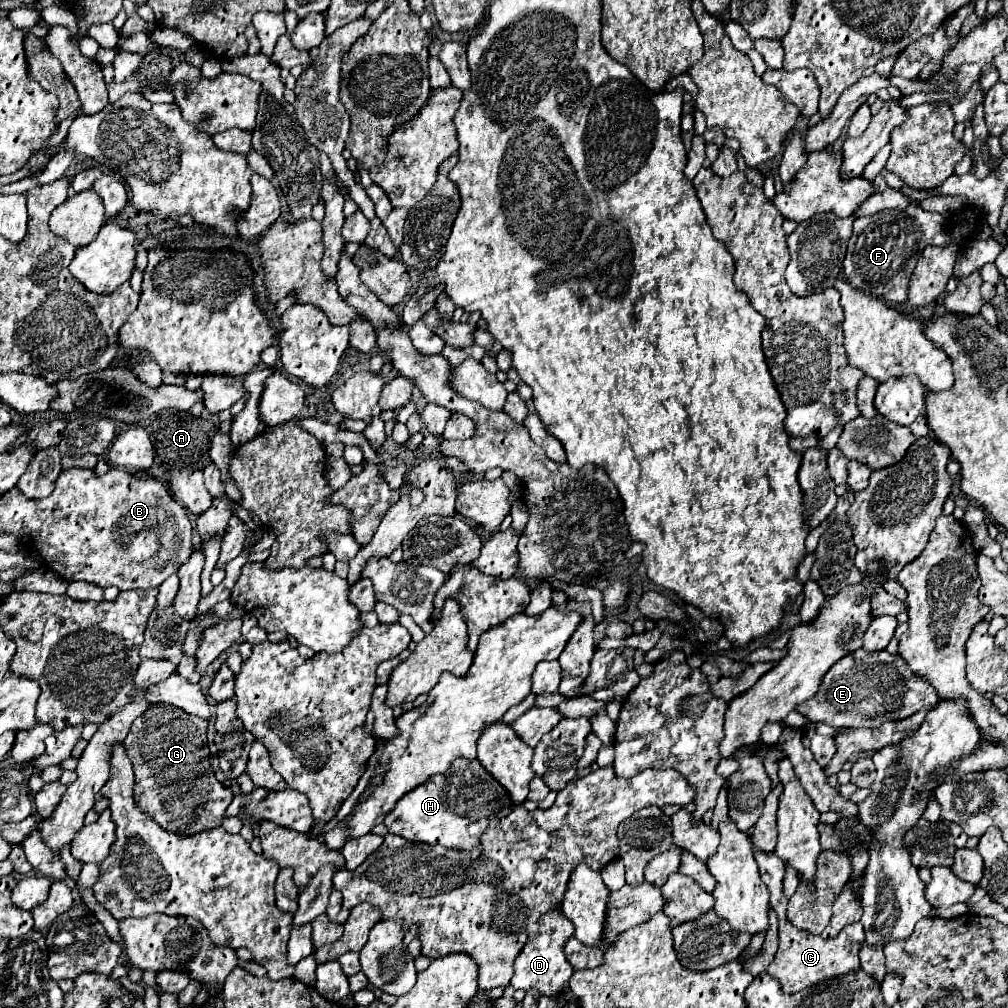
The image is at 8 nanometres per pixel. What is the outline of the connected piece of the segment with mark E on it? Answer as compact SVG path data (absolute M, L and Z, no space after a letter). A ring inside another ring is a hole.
M859 648L833 664L833 670L821 682L821 690L809 702L797 706L797 712L811 722L825 722L829 726L879 728L887 720L903 720L923 706L933 706L937 700L937 690L925 678L911 674L899 654L889 654L887 650L865 652Z

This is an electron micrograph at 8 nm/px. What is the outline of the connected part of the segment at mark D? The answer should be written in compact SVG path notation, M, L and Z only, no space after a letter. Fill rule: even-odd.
M553 910L539 920L539 934L533 936L517 956L515 972L511 978L511 986L515 990L539 990L543 996L559 996L565 992L573 974L573 966L567 962L563 948L565 942L573 938L573 922L561 916L561 910Z

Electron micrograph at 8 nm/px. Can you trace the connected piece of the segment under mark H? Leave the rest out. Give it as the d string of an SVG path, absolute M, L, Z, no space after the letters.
M457 758L447 774L437 774L405 794L385 816L389 834L411 842L441 844L459 852L473 852L481 846L481 834L491 820L505 818L513 812L509 792L479 764L479 760Z

